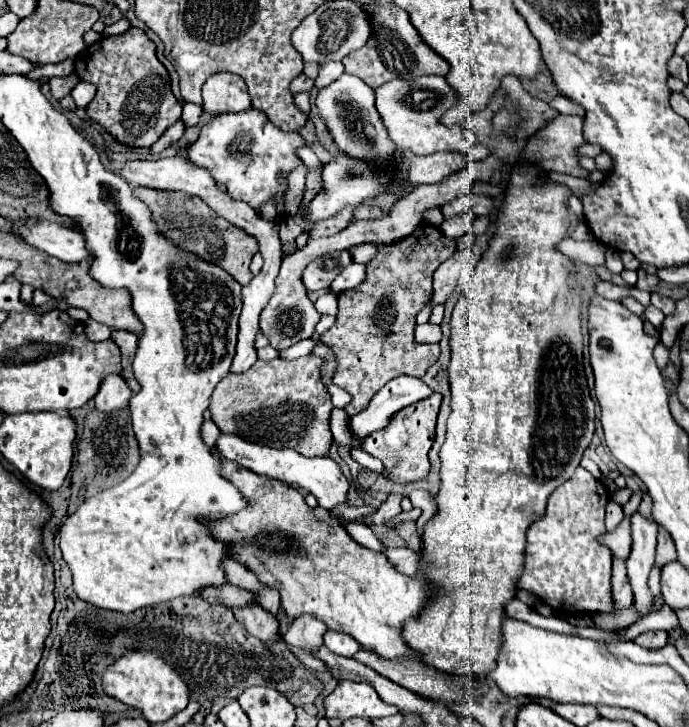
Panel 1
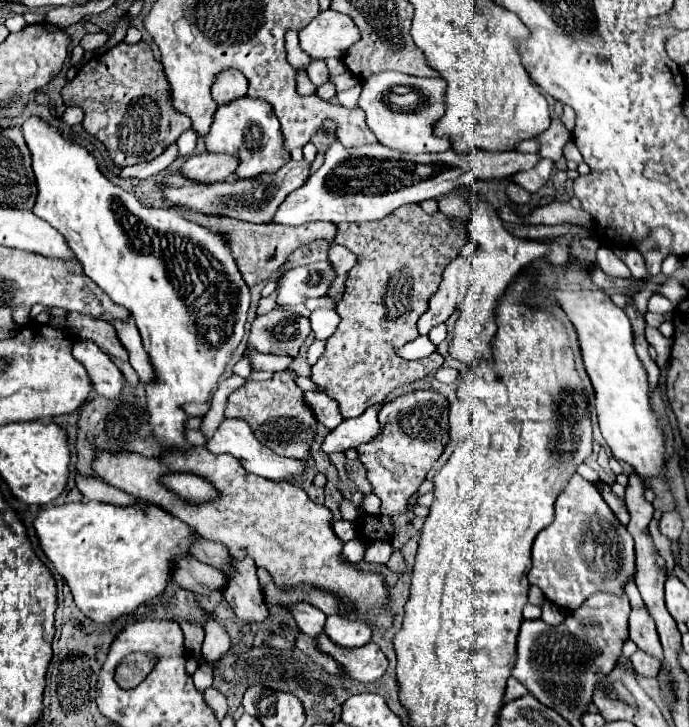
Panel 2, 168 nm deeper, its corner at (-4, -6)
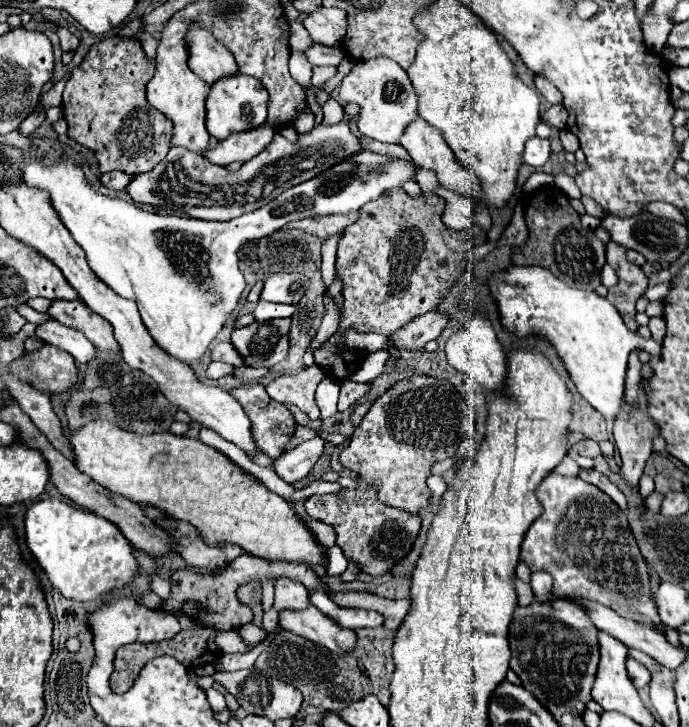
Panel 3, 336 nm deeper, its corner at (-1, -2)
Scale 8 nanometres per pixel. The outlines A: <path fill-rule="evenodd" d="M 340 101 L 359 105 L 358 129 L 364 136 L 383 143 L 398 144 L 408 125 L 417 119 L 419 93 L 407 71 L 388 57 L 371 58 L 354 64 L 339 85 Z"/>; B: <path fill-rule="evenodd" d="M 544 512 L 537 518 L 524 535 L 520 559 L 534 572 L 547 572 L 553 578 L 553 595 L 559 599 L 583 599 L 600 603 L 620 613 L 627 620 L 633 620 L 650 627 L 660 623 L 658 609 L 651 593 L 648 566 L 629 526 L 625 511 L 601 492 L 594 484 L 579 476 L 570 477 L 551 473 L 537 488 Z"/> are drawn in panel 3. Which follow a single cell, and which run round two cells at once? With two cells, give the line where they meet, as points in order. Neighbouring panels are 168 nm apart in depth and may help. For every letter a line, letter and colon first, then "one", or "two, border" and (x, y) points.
A: one
B: one

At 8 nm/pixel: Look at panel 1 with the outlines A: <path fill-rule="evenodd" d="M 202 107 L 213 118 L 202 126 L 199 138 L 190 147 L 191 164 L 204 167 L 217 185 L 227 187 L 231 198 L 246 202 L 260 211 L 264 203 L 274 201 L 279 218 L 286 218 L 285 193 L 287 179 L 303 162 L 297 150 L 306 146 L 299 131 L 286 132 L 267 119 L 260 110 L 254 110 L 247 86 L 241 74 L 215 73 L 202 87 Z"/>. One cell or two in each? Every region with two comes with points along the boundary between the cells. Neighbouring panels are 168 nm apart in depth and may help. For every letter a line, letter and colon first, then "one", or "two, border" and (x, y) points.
A: two, border (251, 107), (241, 111), (219, 113), (213, 117)

